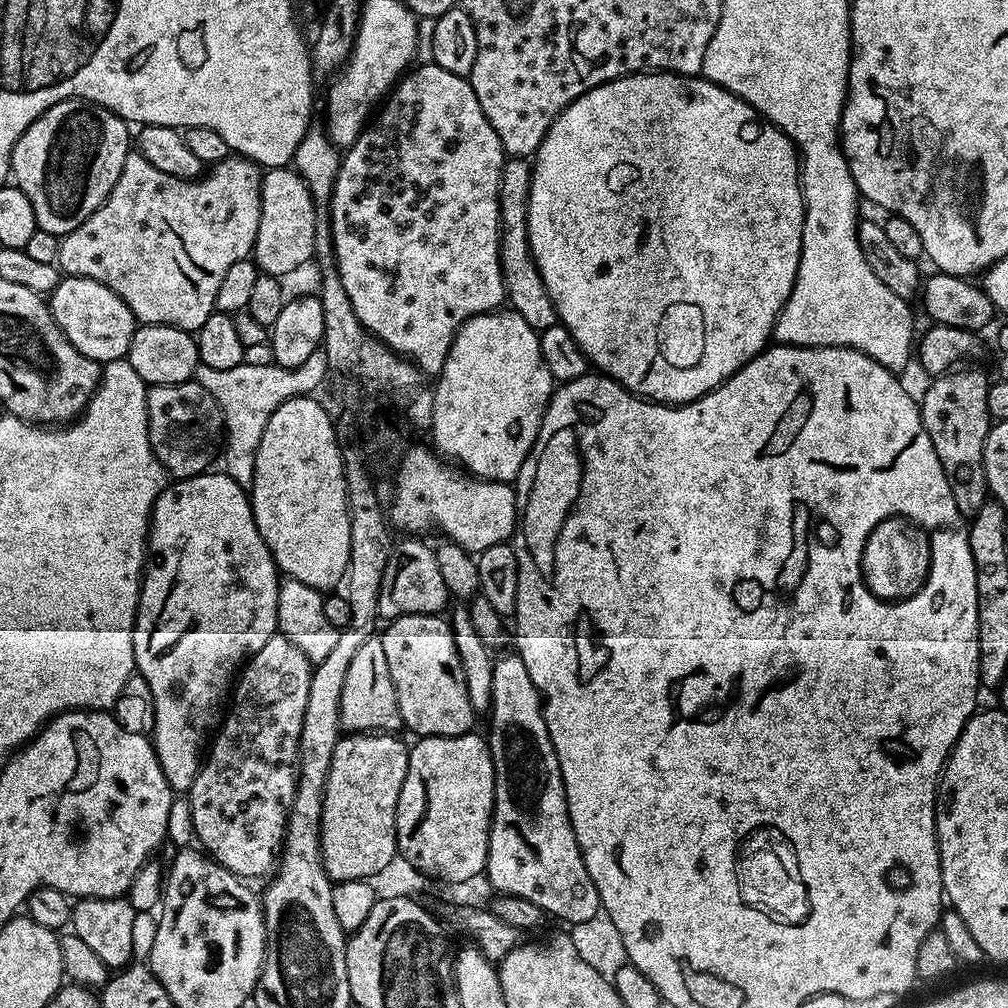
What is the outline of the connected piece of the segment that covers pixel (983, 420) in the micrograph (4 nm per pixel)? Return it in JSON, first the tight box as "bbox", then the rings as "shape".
{"bbox":[919,366,994,518],"shape":[[[960,366],[949,370],[931,381],[932,385],[924,392],[924,400],[919,401],[922,426],[926,426],[926,434],[930,434],[930,442],[934,442],[934,454],[938,454],[938,462],[942,462],[942,470],[950,482],[950,494],[954,494],[954,506],[958,506],[961,516],[971,518],[977,516],[984,504],[989,503],[988,479],[984,469],[984,447],[988,431],[994,423],[990,410],[986,406],[990,377],[980,368]]]}

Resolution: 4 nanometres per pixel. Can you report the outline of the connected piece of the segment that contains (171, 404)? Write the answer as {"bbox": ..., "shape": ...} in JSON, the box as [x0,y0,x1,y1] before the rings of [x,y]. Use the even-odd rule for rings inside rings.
{"bbox":[146,379,225,480],"shape":[[[196,379],[181,384],[153,384],[146,398],[148,407],[148,437],[150,446],[169,477],[185,480],[209,471],[212,459],[217,459],[218,445],[225,427],[218,402]]]}

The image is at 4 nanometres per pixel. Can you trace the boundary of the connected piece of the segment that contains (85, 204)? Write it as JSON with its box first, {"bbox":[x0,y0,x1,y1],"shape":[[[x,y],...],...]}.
{"bbox":[10,98,130,236],"shape":[[[73,98],[58,102],[46,110],[20,135],[12,147],[10,176],[15,187],[20,188],[22,194],[30,200],[39,231],[64,236],[70,230],[82,226],[82,222],[86,222],[86,218],[90,218],[90,214],[102,206],[114,182],[118,182],[118,174],[122,174],[122,162],[126,162],[130,151],[128,128],[129,125],[121,116],[115,116],[101,104]]]}

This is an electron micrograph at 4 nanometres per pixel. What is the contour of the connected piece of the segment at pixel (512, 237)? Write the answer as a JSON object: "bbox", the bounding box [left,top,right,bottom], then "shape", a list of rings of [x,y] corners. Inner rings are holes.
{"bbox":[500,156,558,334],"shape":[[[513,156],[505,159],[500,179],[500,265],[504,295],[511,311],[518,313],[525,320],[526,326],[539,334],[558,321],[554,306],[550,302],[550,294],[546,294],[546,282],[542,282],[542,274],[538,274],[538,266],[530,250],[526,210],[531,181],[532,166],[525,157]]]}

